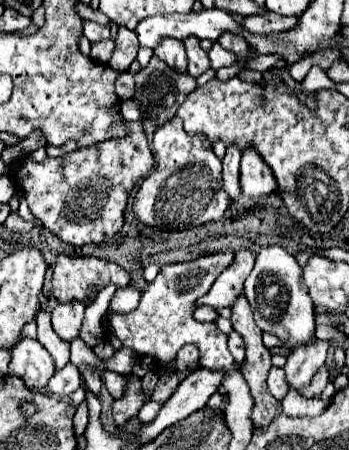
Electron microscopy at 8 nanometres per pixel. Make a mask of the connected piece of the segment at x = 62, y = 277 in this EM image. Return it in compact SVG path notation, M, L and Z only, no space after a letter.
M59 254L57 256L57 264L53 270L53 296L59 302L69 302L69 300L87 300L87 292L89 286L97 286L99 290L103 286L107 286L109 282L117 284L117 286L129 286L129 272L125 268L121 268L117 262L111 260L103 260L103 258L95 258L95 256L67 256L67 254Z

